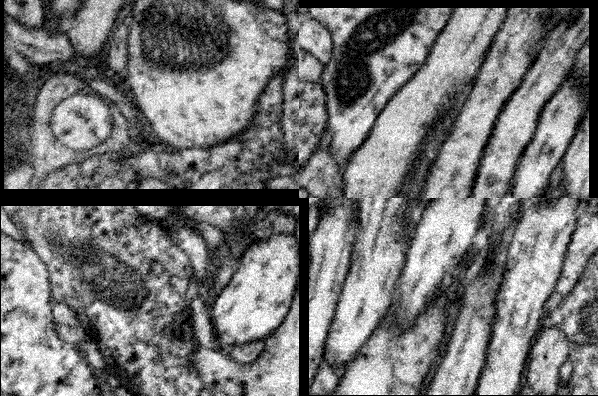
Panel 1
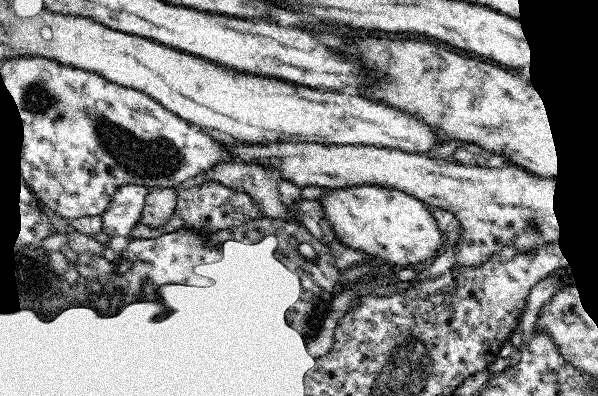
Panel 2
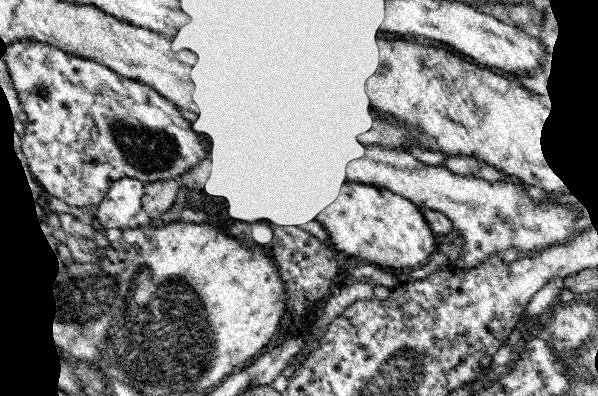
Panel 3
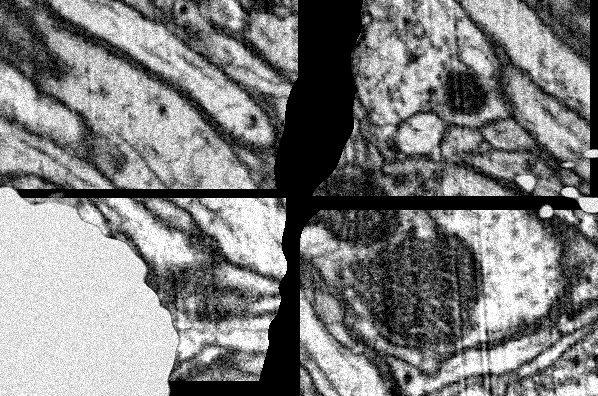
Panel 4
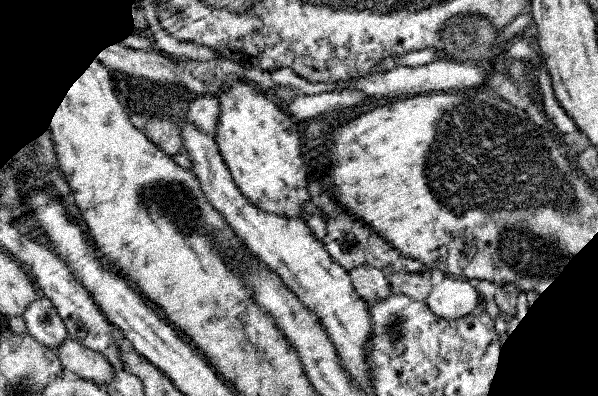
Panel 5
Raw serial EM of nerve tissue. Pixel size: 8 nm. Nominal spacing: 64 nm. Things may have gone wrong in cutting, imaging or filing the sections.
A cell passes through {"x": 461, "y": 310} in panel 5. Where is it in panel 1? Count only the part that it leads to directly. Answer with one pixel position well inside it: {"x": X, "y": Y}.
{"x": 308, "y": 35}

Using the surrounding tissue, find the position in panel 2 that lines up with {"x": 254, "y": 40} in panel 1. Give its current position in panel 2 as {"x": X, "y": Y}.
{"x": 161, "y": 270}

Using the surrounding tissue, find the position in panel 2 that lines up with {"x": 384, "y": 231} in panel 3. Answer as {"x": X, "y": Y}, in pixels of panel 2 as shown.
{"x": 386, "y": 226}

